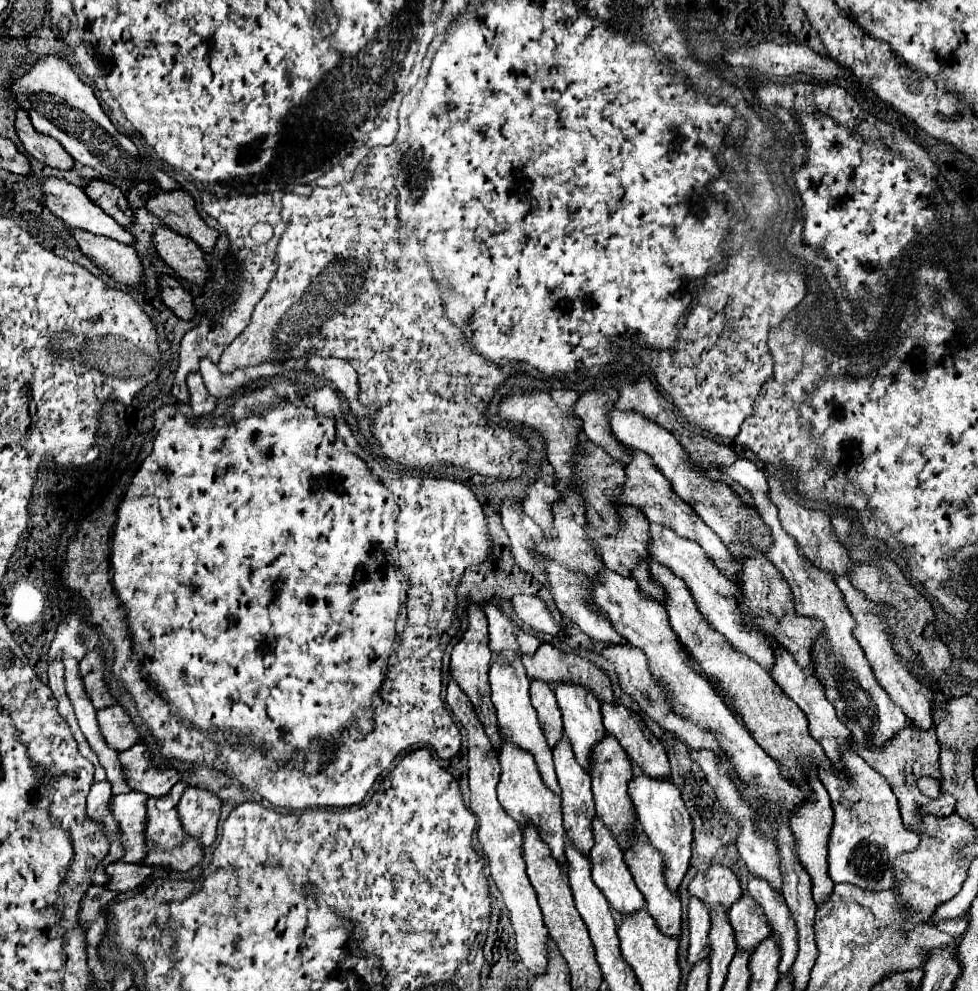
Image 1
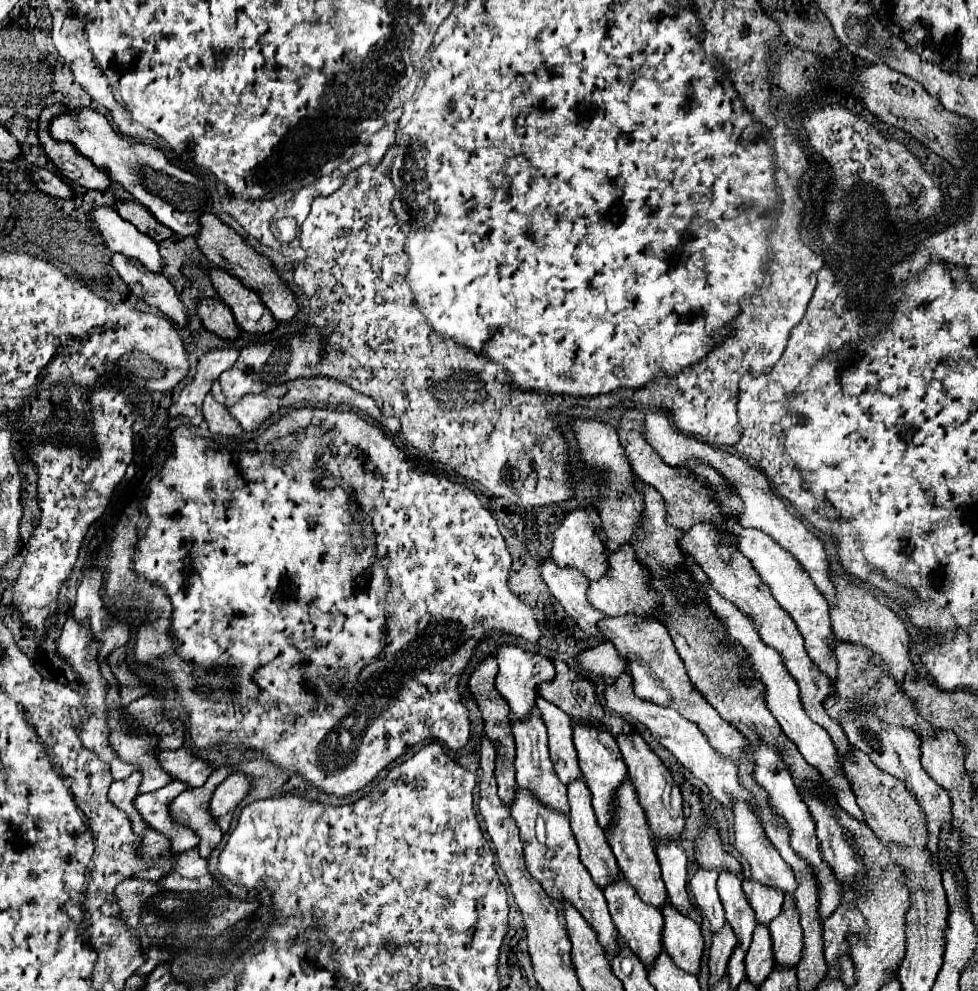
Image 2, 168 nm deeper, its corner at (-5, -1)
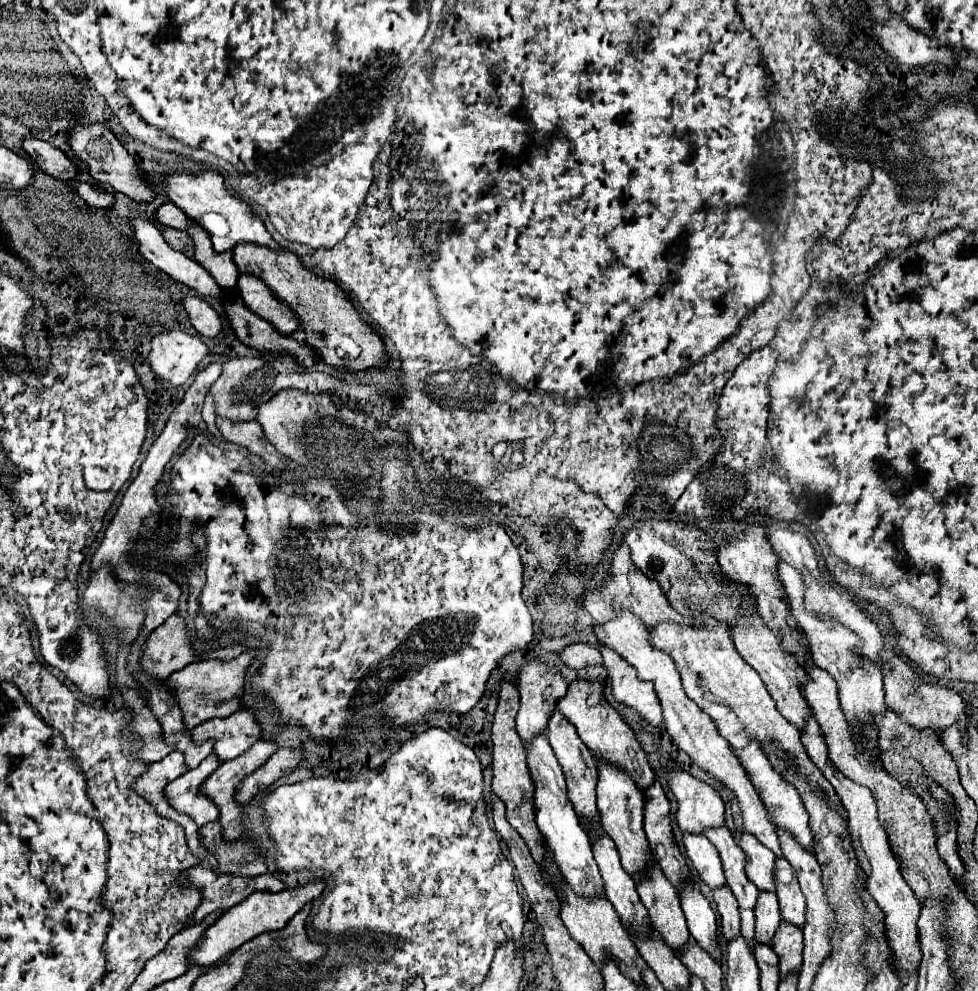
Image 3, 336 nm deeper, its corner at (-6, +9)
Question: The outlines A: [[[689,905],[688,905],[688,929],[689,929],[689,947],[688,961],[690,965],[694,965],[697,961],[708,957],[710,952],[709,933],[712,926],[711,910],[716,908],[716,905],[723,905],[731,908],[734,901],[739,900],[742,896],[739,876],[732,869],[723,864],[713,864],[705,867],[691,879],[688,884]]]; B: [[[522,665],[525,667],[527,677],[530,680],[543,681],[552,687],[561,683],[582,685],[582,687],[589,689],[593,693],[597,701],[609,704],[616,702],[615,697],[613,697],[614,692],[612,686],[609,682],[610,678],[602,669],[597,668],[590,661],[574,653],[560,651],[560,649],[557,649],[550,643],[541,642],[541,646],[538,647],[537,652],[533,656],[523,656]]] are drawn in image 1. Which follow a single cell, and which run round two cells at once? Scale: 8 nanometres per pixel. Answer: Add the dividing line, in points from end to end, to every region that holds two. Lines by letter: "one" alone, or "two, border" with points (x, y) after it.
A: two, border (689, 894), (700, 898), (710, 911)
B: one

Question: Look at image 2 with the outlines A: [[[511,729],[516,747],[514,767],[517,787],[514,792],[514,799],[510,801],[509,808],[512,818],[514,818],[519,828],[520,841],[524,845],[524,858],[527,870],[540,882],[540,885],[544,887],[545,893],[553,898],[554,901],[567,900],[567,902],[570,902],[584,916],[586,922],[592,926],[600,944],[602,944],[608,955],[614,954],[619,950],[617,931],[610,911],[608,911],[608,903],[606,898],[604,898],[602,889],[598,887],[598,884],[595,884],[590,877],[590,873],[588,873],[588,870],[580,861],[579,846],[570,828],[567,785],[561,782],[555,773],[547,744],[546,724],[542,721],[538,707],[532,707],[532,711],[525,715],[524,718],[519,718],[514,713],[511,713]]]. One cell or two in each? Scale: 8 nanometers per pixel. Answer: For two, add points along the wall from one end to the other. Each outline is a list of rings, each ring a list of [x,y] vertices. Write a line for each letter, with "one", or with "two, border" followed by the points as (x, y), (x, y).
A: two, border (517, 785), (526, 787), (540, 801), (568, 815)

